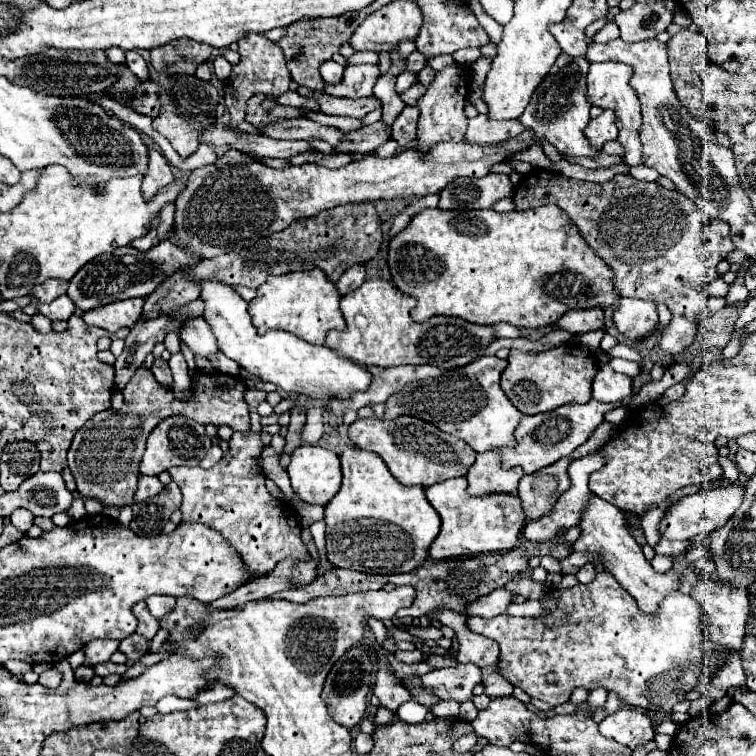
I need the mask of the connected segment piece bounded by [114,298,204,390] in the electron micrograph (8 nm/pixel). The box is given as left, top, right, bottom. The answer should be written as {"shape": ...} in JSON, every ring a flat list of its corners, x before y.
{"shape":[[198,298,198,300,190,302,186,308,182,308,180,312,176,312,172,318,158,316,158,320,138,322,126,336,126,346,114,364,116,390,122,390,130,382,134,370,144,362,146,354,152,352,156,342,162,342,168,332,180,332,180,326,184,324,184,320,188,316,202,316,202,308,204,308,204,304]]}

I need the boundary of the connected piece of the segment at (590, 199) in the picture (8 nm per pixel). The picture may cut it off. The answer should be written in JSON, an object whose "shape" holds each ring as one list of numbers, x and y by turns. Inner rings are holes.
{"shape":[[536,168,522,176,512,200,516,204,516,210,536,208,540,204,560,206,570,216,570,220,578,224,578,230,588,242,588,246,614,270,614,284,620,288,622,296,652,300,656,304,668,306,668,310,672,312,672,324,662,334,660,340,660,348,666,354,670,356,682,354,694,342,696,336,694,320,696,314,706,308,706,300,708,300,708,296,700,288,708,286,712,280,718,278,716,264,724,260,732,250,736,250,726,222,706,216,682,192,662,188,658,182,640,182,630,174,616,174,610,182,594,184,594,182,582,182,582,180,566,178,564,174],[616,218,618,218,618,230,606,230,604,224,616,222]]}

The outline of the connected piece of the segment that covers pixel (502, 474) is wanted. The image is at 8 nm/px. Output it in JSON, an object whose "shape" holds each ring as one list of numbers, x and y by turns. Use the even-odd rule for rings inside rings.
{"shape":[[498,450,476,454,476,462,468,472,468,494,470,496,488,496,488,494,516,494,518,482,524,476,522,468,502,470]]}

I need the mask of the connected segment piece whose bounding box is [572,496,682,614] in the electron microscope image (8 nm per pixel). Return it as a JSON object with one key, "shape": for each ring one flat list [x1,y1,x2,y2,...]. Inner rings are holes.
{"shape":[[592,496,586,504,586,512,584,512,582,522,580,522,580,528,582,528,582,536,572,544,574,552,598,554,604,568,616,578,616,582,630,596,634,596,642,614,654,614,658,610,658,606,662,604,662,600,670,592,680,590,680,576,682,574,678,570,668,570,664,574,656,572,650,566,650,562,644,558,642,546,638,546,636,540,632,538,632,534,628,532,624,514,616,506,612,506,610,502,598,498,598,496]]}

